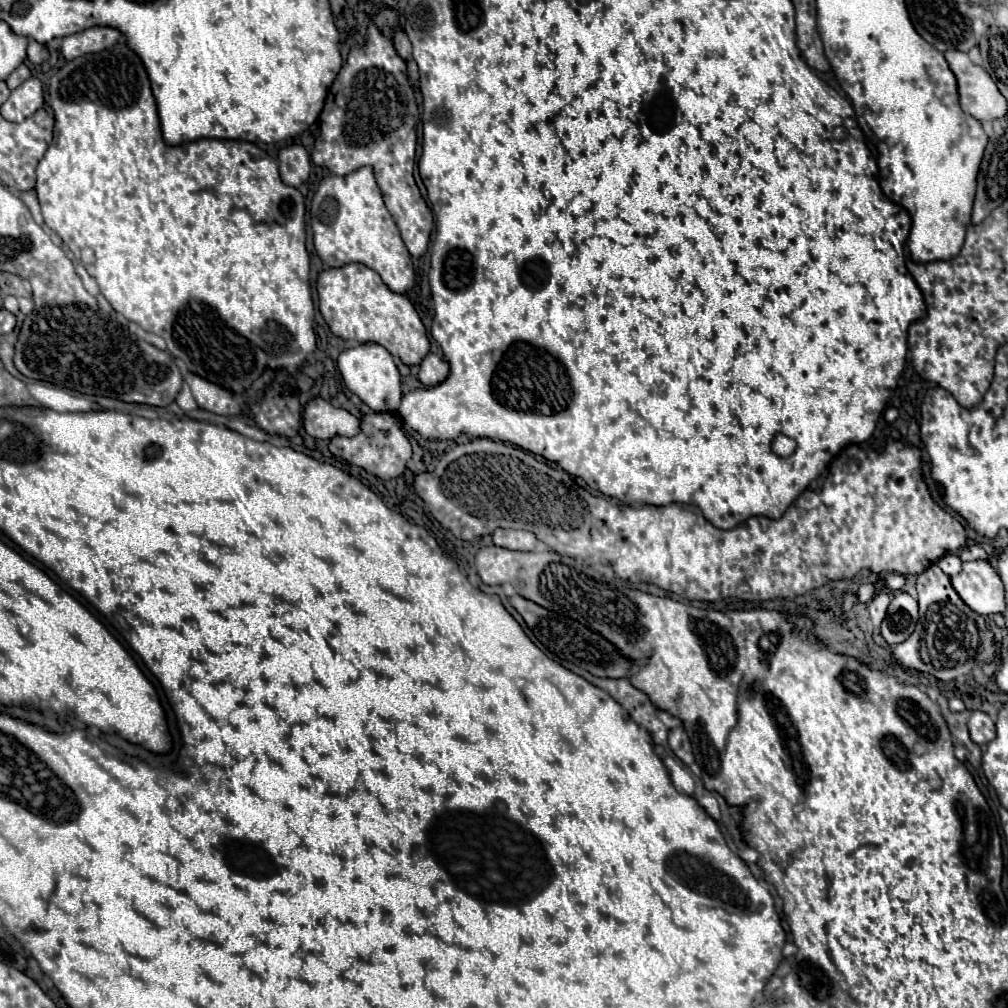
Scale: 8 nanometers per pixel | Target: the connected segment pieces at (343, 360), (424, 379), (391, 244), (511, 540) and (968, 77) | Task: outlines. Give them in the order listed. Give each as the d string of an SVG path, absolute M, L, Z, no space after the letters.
M365 342L365 344L359 344L355 348L343 350L339 354L337 366L339 366L339 372L343 376L345 386L353 394L357 394L371 410L375 410L375 412L393 410L395 412L399 408L399 402L401 402L401 374L395 366L395 362L393 362L393 356L381 344Z
M427 354L419 366L419 382L423 386L435 386L447 378L449 366L439 354Z
M363 166L347 176L325 176L313 196L309 216L315 234L315 250L327 266L361 262L379 272L383 282L393 292L407 292L413 286L415 270L411 256L401 242L393 216L383 204L371 166Z
M497 528L493 532L493 544L501 548L509 548L509 550L537 550L539 548L539 540L535 538L535 534L527 530L505 530L505 528Z
M947 50L945 60L957 78L957 92L961 108L981 120L995 120L1007 114L1007 102L1001 98L997 86L983 68L973 66L967 54L959 50Z

